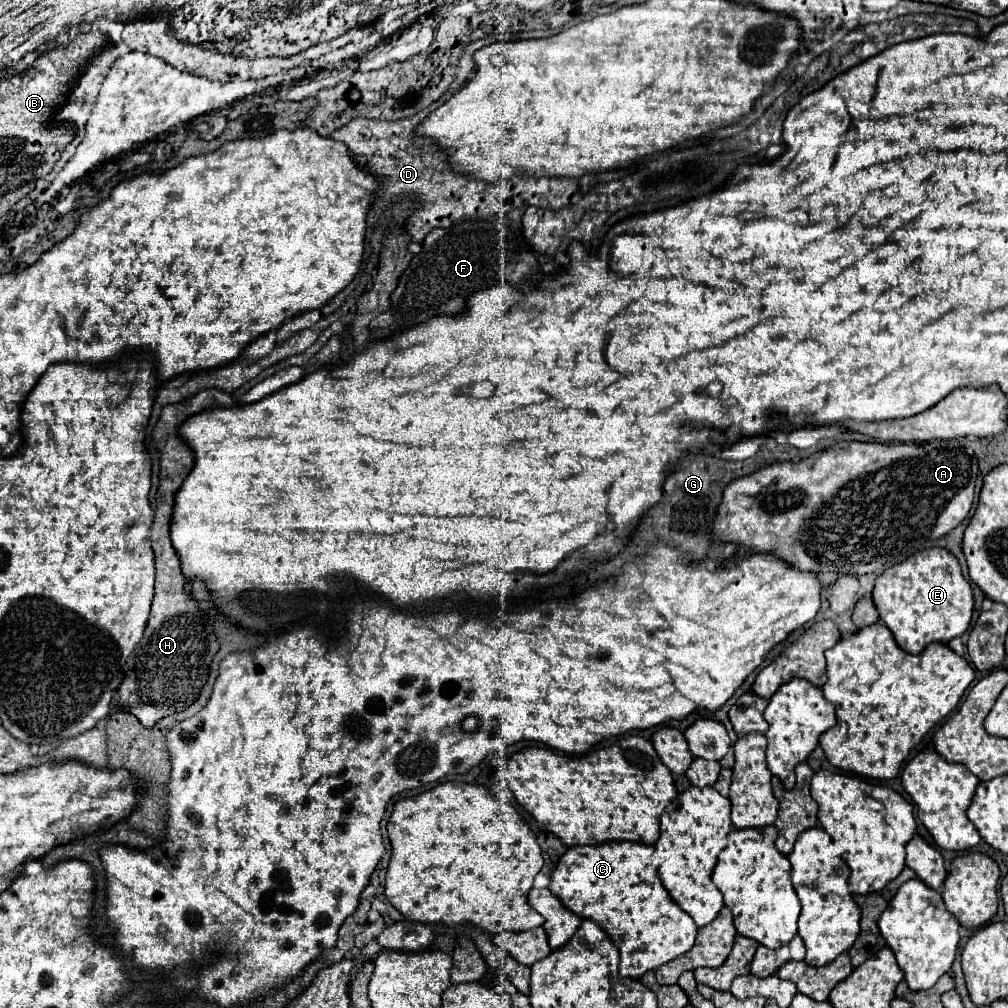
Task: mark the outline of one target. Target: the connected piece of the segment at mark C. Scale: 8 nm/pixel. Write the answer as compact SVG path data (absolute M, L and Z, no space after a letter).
M623 840L623 842L603 842L597 846L573 846L561 856L549 882L549 890L557 894L559 900L571 912L575 912L581 918L597 922L609 934L609 938L621 952L619 974L627 978L641 978L647 970L655 970L663 966L663 962L669 962L685 954L693 946L697 934L697 924L693 922L693 918L671 900L659 876L653 872L651 856L653 846L641 842Z

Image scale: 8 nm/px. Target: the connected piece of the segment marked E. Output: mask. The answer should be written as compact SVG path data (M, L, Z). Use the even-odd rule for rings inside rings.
M945 548L921 550L905 562L887 568L875 580L873 602L881 622L885 622L897 644L909 654L919 654L931 642L945 644L961 636L969 628L973 614L973 590L963 578L959 560Z

